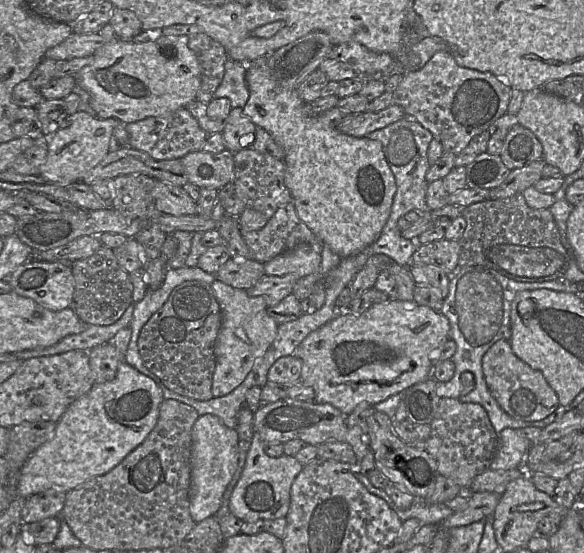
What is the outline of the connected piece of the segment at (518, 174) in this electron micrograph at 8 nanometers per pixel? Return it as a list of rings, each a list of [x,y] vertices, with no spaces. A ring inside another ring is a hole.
[[[543,159],[529,163],[528,165],[511,170],[504,182],[496,188],[490,189],[488,200],[511,197],[533,186],[535,182],[542,178],[542,170],[546,165]]]

